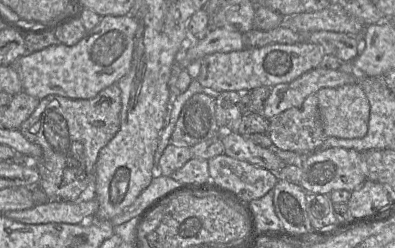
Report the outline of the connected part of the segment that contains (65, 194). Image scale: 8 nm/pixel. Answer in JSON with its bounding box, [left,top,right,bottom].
[19,84,121,201]

